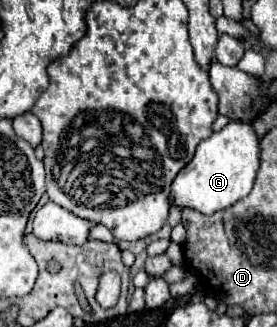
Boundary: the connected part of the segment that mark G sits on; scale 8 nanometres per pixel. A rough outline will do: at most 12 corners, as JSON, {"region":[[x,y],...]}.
{"region":[[252,122],[202,140],[172,182],[202,214],[250,194],[260,168]]}

